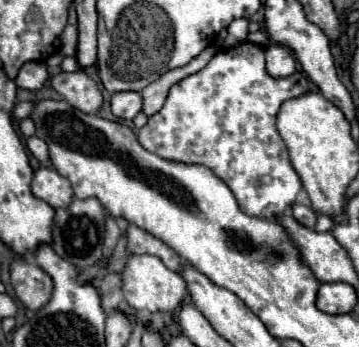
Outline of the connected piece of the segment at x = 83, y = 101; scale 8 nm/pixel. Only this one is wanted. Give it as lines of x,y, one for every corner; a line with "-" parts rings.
83,70
74,73
60,72
50,80
50,84
69,105
83,113
97,113
103,103
97,84

